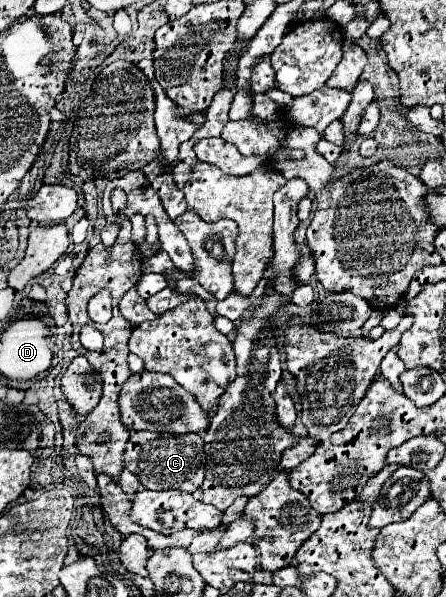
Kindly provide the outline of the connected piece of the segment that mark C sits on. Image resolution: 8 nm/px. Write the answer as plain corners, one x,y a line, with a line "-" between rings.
134,431
126,445
126,469
132,471
138,481
152,491
168,491
178,489
186,493
194,493
204,481
204,441
200,435
170,435
170,433
150,433
150,431

